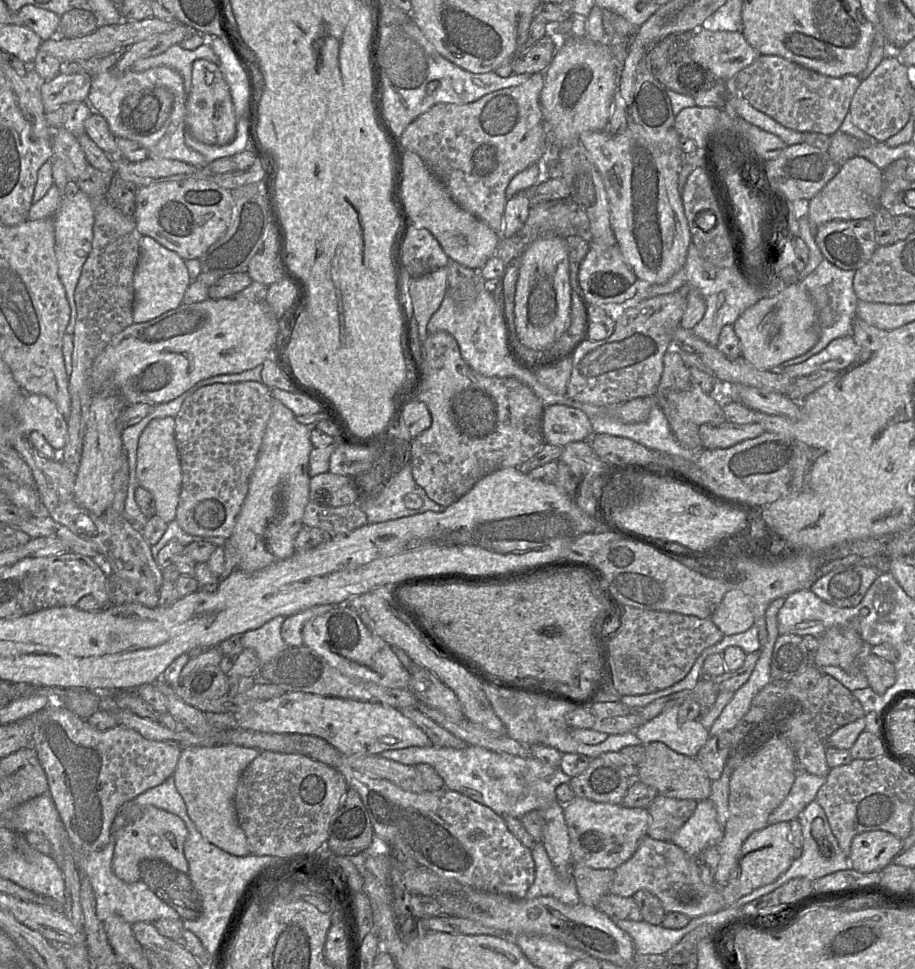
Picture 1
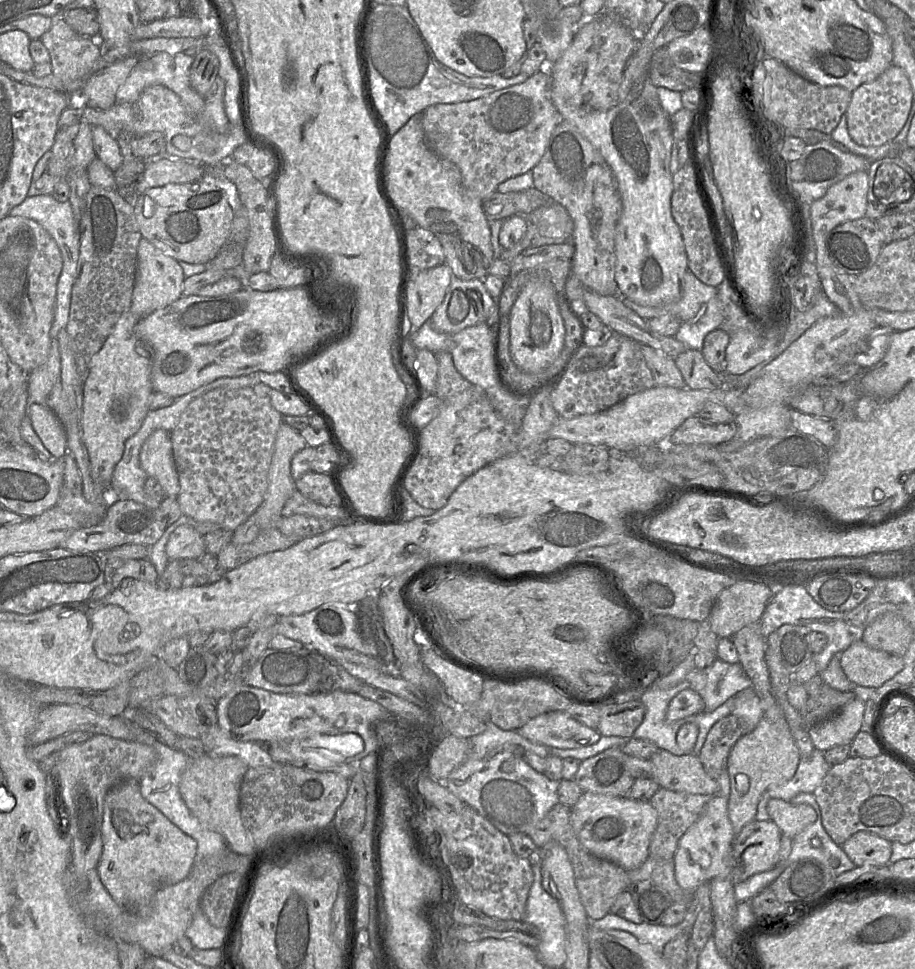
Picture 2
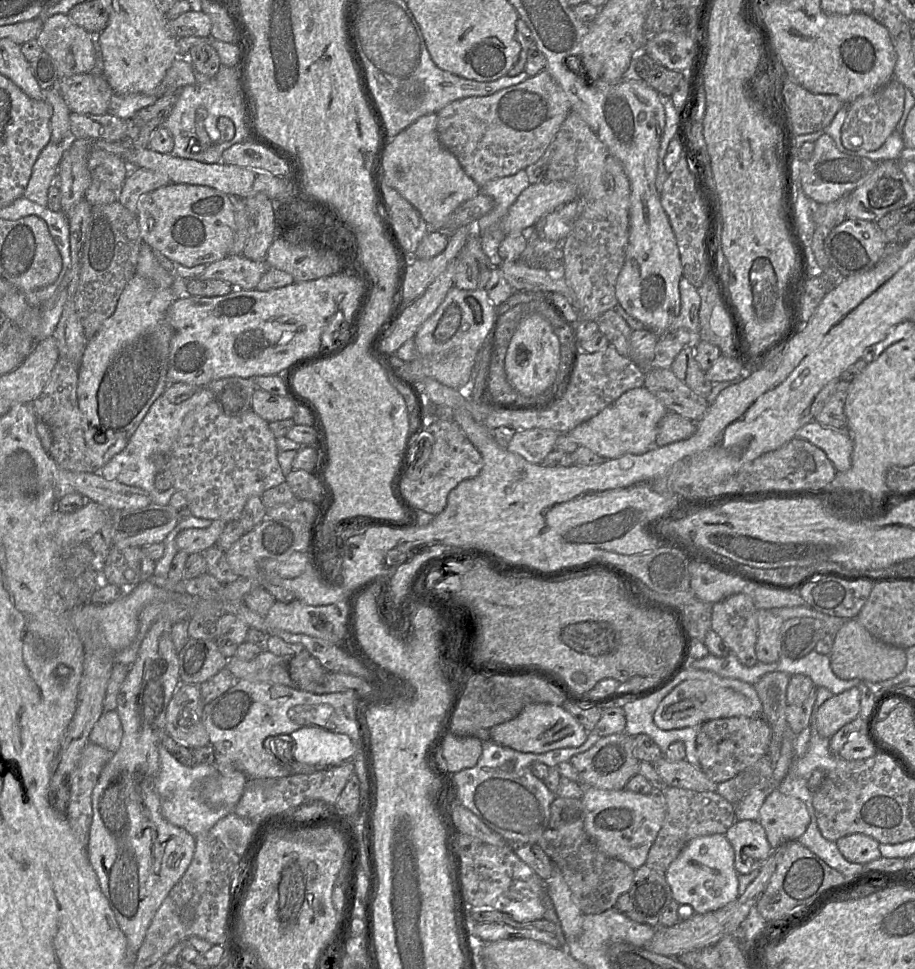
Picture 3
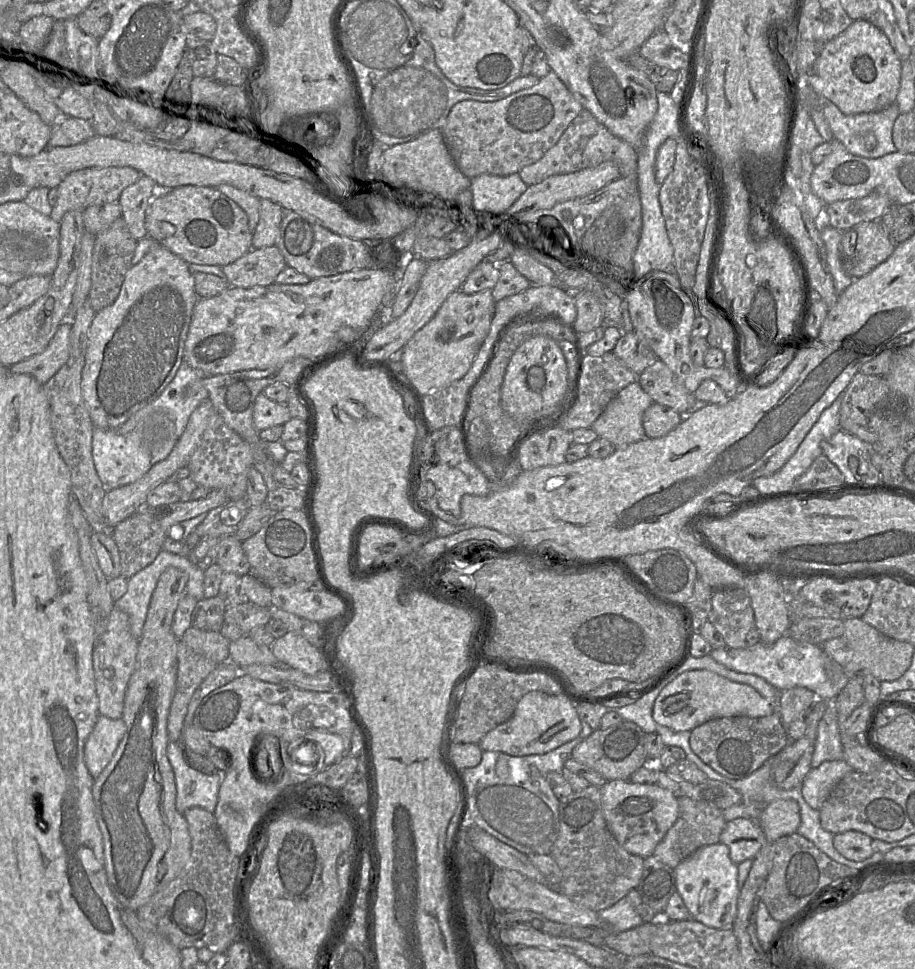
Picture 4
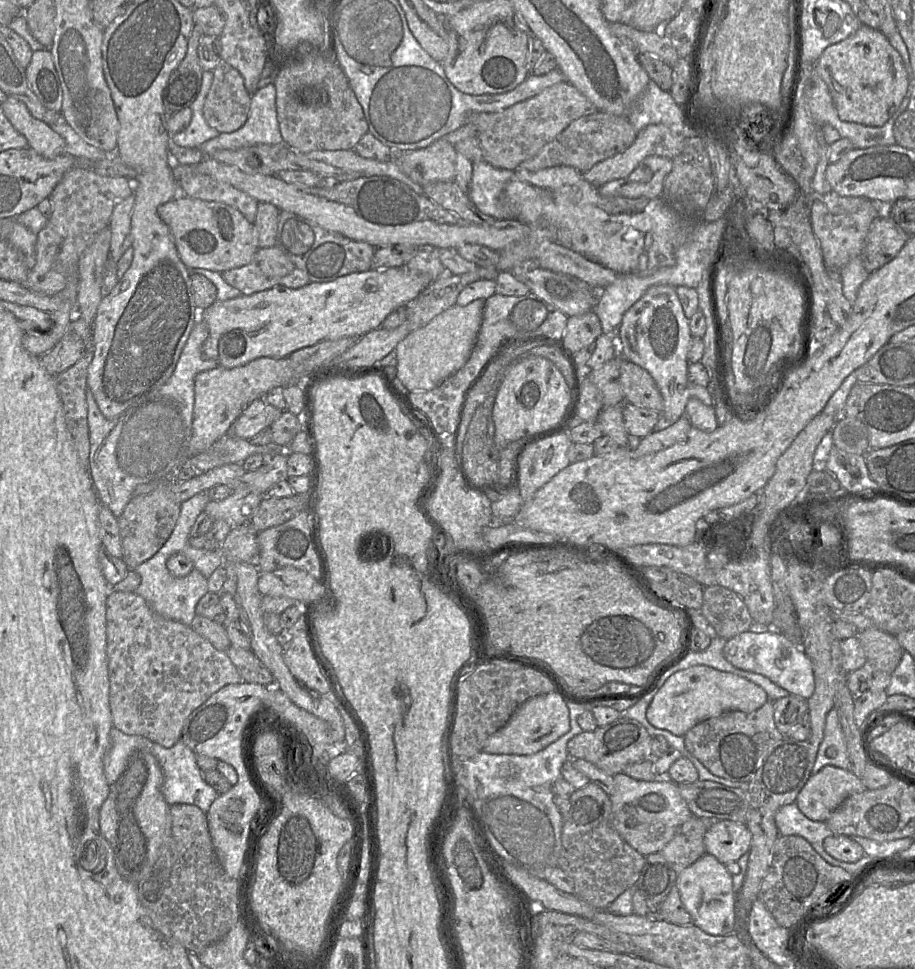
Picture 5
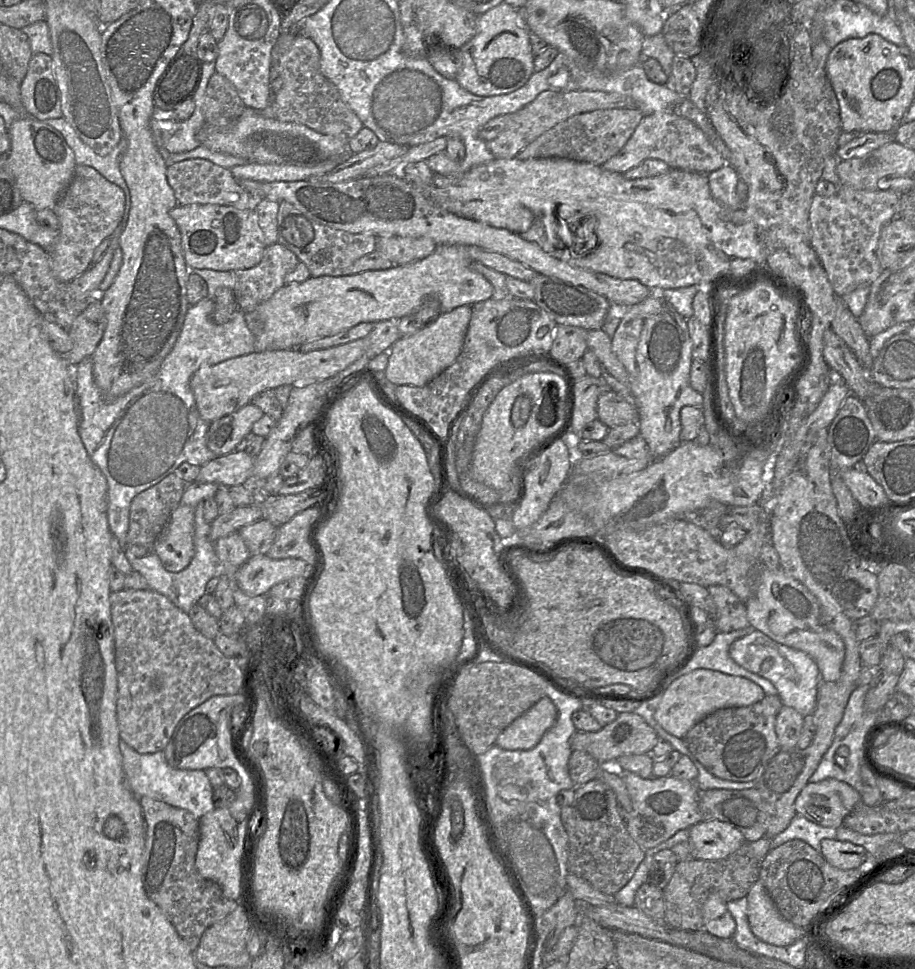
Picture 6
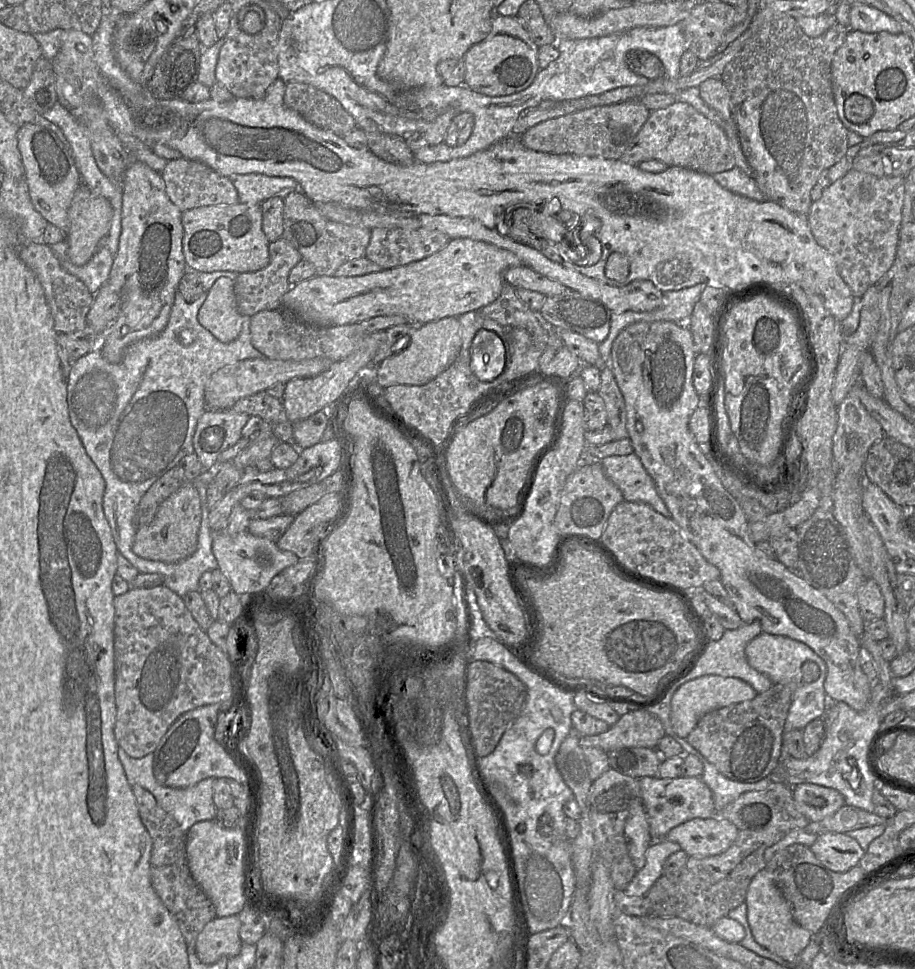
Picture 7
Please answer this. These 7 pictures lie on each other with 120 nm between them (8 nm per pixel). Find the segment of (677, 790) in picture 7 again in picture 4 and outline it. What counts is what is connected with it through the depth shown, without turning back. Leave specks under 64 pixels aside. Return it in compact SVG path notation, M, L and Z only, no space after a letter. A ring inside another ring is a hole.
M611 780L600 787L603 816L609 831L629 853L647 858L677 820L678 800L672 792L657 784Z

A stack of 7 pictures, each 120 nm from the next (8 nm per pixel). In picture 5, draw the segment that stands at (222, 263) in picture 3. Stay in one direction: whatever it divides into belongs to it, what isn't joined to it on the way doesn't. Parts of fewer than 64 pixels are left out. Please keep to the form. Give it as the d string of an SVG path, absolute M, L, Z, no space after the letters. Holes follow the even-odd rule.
M274 245L272 247L259 248L249 264L224 271L222 276L229 285L240 290L243 295L252 295L277 286L280 279L295 268L288 256Z

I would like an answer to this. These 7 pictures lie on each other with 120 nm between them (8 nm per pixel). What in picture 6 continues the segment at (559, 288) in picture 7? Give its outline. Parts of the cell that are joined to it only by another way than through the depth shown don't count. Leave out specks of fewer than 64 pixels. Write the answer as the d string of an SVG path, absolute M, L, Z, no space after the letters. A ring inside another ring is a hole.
M468 246L468 253L472 261L480 262L500 273L523 281L530 282L538 274L536 271L518 261L478 246Z

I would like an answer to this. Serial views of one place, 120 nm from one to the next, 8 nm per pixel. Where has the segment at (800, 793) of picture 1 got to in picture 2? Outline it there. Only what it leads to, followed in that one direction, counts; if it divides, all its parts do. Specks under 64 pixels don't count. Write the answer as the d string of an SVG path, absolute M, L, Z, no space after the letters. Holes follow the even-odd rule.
M814 749L808 758L801 758L794 776L788 781L768 788L761 796L755 819L770 820L767 803L772 798L790 801L799 793L813 793L830 769L824 757L824 751Z

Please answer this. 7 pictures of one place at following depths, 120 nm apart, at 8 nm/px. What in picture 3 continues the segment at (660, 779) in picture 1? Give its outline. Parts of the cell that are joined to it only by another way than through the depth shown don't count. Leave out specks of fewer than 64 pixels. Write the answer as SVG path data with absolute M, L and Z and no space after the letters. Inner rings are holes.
M664 756L655 765L667 786L695 791L716 791L718 783L712 781L700 768L686 760L669 761Z

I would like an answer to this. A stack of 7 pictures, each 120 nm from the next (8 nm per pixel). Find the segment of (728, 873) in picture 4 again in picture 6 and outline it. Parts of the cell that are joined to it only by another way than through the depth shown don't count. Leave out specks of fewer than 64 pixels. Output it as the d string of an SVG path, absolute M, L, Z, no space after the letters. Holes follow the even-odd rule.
M711 893L702 905L704 930L721 939L730 939L736 923L727 909L726 902L718 893Z

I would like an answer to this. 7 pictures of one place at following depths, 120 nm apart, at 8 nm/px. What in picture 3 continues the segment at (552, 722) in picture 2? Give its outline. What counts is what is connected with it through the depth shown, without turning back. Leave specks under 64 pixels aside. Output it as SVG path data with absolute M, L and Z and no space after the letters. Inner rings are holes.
M534 703L524 707L518 716L490 728L490 739L519 752L541 754L556 749L581 746L589 731L563 706Z

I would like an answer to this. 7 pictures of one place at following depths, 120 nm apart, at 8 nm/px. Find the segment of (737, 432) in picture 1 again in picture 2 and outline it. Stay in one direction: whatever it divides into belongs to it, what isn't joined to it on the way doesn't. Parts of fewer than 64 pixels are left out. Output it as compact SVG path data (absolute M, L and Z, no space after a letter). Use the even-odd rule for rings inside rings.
M698 416L687 418L670 435L674 445L686 444L719 445L731 440L737 432L737 426L732 423L715 424Z

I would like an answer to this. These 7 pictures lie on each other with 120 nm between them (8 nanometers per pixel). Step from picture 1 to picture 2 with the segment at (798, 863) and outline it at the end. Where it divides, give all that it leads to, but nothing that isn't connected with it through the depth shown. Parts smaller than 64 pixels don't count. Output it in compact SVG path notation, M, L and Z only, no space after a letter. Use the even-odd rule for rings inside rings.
M799 793L794 796L790 800L790 802L793 804L803 803L810 805L815 810L817 819L814 823L808 825L792 839L792 850L787 859L779 860L771 870L760 876L766 879L765 886L768 886L772 882L774 882L788 865L805 858L812 858L819 861L830 870L833 876L838 876L846 871L852 870L857 867L849 859L847 854L842 849L841 845L835 843L823 827L821 810L818 803L816 802L814 793Z

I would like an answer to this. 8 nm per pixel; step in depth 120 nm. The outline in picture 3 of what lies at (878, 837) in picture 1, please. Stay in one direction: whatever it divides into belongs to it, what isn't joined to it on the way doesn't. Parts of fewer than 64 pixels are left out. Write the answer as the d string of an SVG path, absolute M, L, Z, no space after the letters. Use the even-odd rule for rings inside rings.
M852 833L835 841L841 854L850 862L866 864L882 857L880 843L862 833Z

